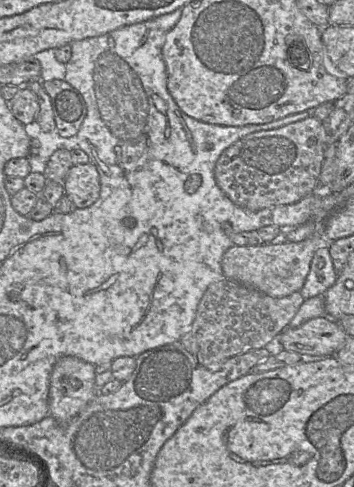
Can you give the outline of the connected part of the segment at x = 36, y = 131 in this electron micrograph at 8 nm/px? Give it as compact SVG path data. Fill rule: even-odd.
M36 120L24 126L31 138L31 152L27 157L31 172L44 173L50 157L56 150L70 151L76 145L75 139L62 137L56 131L44 132Z

